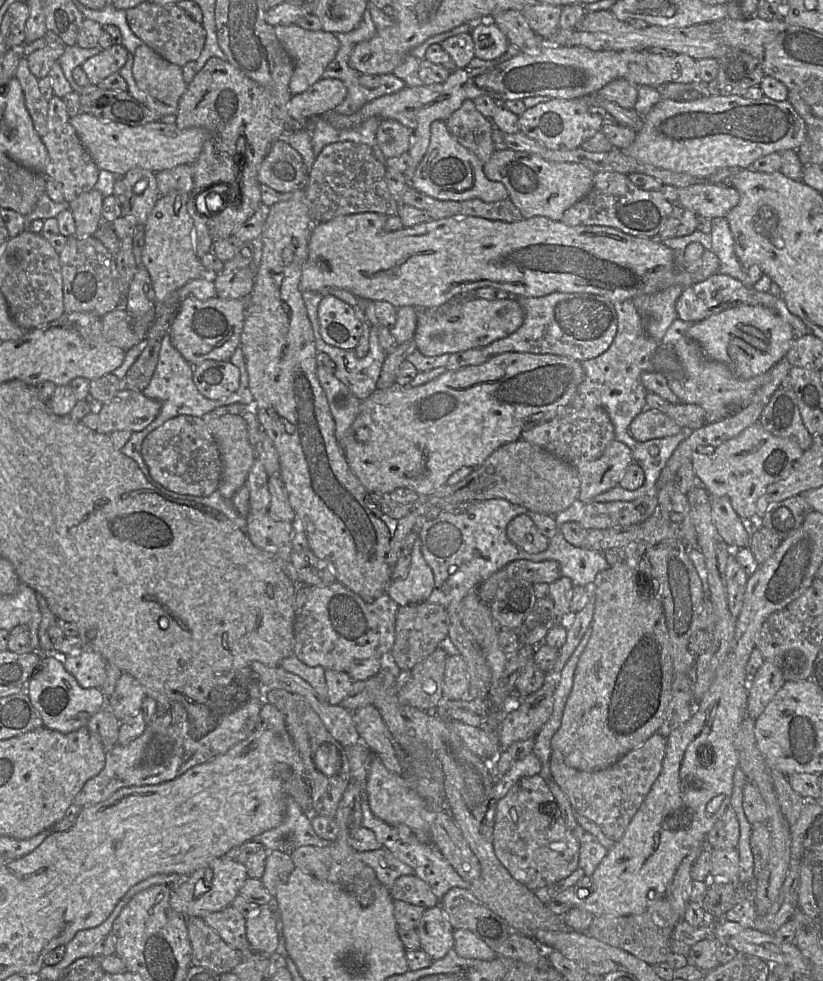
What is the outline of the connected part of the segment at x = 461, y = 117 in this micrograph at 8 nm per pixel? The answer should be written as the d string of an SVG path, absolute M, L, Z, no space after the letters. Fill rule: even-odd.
M465 100L446 121L449 132L465 148L473 152L485 164L495 151L492 142L493 124L475 107L473 100Z

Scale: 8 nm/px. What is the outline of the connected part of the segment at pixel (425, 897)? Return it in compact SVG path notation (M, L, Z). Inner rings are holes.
M415 875L400 876L388 890L394 900L406 901L425 909L440 905L440 899L431 887Z

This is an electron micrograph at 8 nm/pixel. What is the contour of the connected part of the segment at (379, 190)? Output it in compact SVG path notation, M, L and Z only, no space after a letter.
M344 141L325 146L308 170L308 182L305 188L306 204L312 226L350 214L374 212L386 216L397 215L399 205L389 192L385 173L386 166L378 161L372 149L365 144Z

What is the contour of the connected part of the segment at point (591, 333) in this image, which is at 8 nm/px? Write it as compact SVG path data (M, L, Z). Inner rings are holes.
M555 292L542 297L512 297L524 312L524 322L509 336L480 348L493 356L506 352L553 354L578 361L604 353L617 333L617 314L613 303L595 294Z

